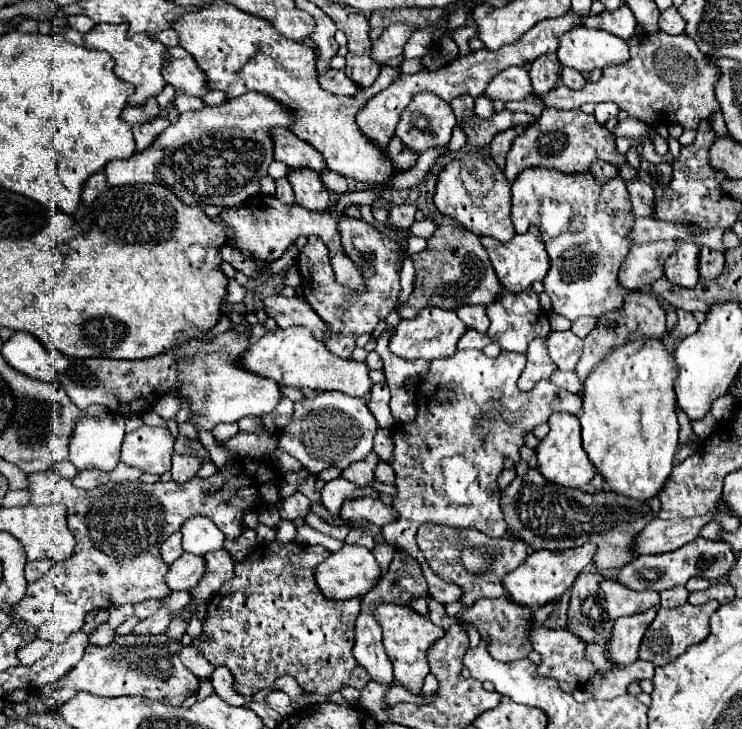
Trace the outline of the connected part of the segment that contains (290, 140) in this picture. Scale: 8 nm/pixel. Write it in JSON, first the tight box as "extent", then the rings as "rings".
{"extent":[273,128,327,174],"rings":[[[275,128],[273,140],[275,140],[275,160],[285,162],[291,170],[309,168],[321,174],[327,168],[321,154],[305,140],[297,138],[289,128]]]}

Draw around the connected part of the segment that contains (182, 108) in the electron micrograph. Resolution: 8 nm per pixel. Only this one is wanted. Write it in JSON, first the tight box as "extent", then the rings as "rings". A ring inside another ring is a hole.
{"extent":[174,94,204,113],"rings":[[[182,94],[175,99],[174,105],[180,113],[199,110],[204,106],[200,98],[187,96],[185,94]]]}

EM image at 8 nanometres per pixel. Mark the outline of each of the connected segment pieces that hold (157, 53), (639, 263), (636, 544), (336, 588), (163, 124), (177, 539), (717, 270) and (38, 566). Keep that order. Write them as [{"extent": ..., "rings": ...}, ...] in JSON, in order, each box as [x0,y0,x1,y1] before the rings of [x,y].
[{"extent":[85,22,167,106],"rings":[[[127,22],[121,24],[97,24],[91,32],[85,34],[85,48],[95,48],[95,50],[105,50],[111,54],[115,62],[115,76],[133,84],[135,94],[129,98],[131,106],[141,106],[149,98],[155,98],[157,94],[163,92],[167,86],[163,78],[163,70],[167,66],[167,48],[161,46],[161,42],[147,38],[145,34],[137,34],[133,38],[127,38]]]},{"extent":[619,240,677,290],"rings":[[[677,240],[669,242],[645,242],[633,246],[621,266],[619,282],[631,290],[643,290],[651,282],[663,276],[663,264],[677,248]]]},{"extent":[633,514,713,554],"rings":[[[713,514],[697,518],[677,518],[677,520],[651,520],[633,540],[633,554],[663,554],[681,548],[683,544],[699,536],[701,526],[705,526]]]},{"extent":[315,544,381,600],"rings":[[[343,544],[337,552],[331,552],[321,564],[317,564],[315,580],[325,598],[347,600],[347,598],[357,598],[357,596],[367,594],[377,584],[379,574],[381,574],[381,570],[379,570],[377,560],[373,558],[371,550],[367,550],[365,546],[359,546],[359,544]]]},{"extent":[133,116,171,150],"rings":[[[157,116],[155,120],[147,122],[147,124],[141,124],[141,126],[133,126],[133,136],[135,136],[135,144],[137,144],[137,150],[145,150],[147,146],[153,144],[153,140],[169,126],[171,122],[165,118],[165,116]]]},{"extent":[161,534,183,564],"rings":[[[171,534],[163,544],[161,544],[161,556],[167,564],[173,564],[179,556],[183,554],[183,546],[181,546],[181,534]]]},{"extent":[699,246,725,280],"rings":[[[703,246],[699,250],[699,274],[701,274],[701,278],[707,278],[707,280],[717,278],[723,270],[723,262],[725,262],[723,252],[717,252],[717,250]]]},{"extent":[25,558,53,582],"rings":[[[39,558],[39,560],[27,562],[27,564],[25,564],[25,578],[27,578],[27,582],[35,582],[35,580],[41,578],[51,566],[53,566],[53,560],[51,560],[51,558]]]}]

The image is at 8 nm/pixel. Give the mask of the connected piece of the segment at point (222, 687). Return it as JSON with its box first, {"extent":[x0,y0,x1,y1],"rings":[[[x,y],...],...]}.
{"extent":[211,666,253,706],"rings":[[[217,666],[215,668],[215,672],[213,672],[213,676],[211,676],[211,682],[213,682],[213,688],[215,688],[215,692],[225,700],[225,702],[229,702],[229,704],[233,704],[233,706],[245,706],[245,704],[249,704],[253,698],[251,696],[241,696],[237,690],[235,690],[235,678],[233,678],[233,674],[231,674],[231,670],[229,668],[225,668],[225,666]]]}

